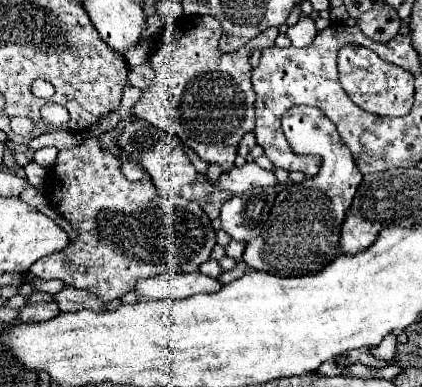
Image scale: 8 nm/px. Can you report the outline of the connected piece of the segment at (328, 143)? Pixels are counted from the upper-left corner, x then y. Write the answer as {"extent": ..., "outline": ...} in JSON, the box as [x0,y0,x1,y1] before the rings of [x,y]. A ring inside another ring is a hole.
{"extent":[243,107,363,277],"outline":[[[291,107],[283,115],[283,133],[289,143],[297,143],[295,151],[319,155],[323,159],[315,177],[295,185],[287,185],[277,193],[271,215],[263,227],[261,237],[247,243],[243,261],[257,271],[277,277],[311,275],[323,269],[339,255],[341,225],[345,213],[363,179],[351,151],[341,143],[335,125],[317,107]]]}

